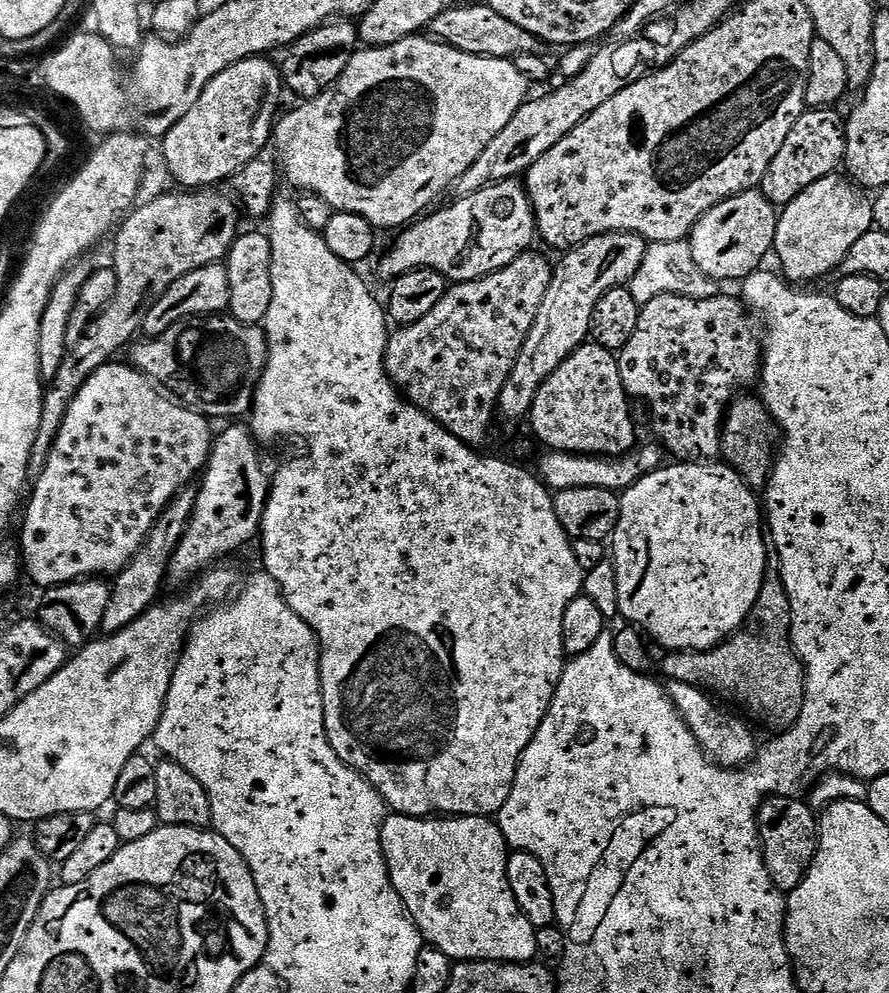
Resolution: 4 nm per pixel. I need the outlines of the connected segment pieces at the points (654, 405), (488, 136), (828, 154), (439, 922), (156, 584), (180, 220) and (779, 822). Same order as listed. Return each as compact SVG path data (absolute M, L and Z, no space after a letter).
M717 294L705 300L694 300L685 296L674 295L659 296L641 307L640 317L638 318L638 330L634 330L634 338L630 338L630 342L626 342L626 346L618 353L622 386L627 390L629 397L633 401L645 400L648 403L648 408L652 411L652 428L656 431L657 436L655 436L655 439L662 445L663 451L667 455L669 452L672 458L675 458L677 461L715 461L721 455L720 433L724 431L724 417L729 404L736 399L738 394L751 389L748 387L752 383L755 385L760 379L762 371L762 336L756 333L757 321L750 315L749 309L737 297L736 300L732 296L723 296L723 294Z
M424 34L407 36L402 42L394 42L390 46L381 48L361 47L350 58L346 70L322 94L318 94L312 100L297 103L293 112L288 112L279 117L274 125L274 148L276 144L276 160L284 171L284 176L299 191L304 194L311 194L318 198L326 198L332 209L338 212L349 212L366 218L372 227L377 230L383 228L403 229L411 225L417 218L423 217L433 207L431 205L447 190L448 187L459 185L462 174L478 162L478 154L494 142L494 137L502 134L506 126L510 126L510 118L518 114L524 101L529 99L530 85L522 74L518 74L518 66L510 60L502 58L490 58L478 54L466 54L457 48L451 48L449 44L442 44L439 40L433 40Z
M835 107L805 110L798 122L794 122L794 130L786 134L786 142L782 142L782 150L770 162L770 170L762 178L759 191L763 192L771 204L783 206L794 202L802 190L814 186L822 178L833 175L843 165L846 150L846 120L836 113Z
M392 814L382 826L382 850L392 885L418 926L425 945L442 950L454 962L495 960L498 964L527 964L537 959L536 928L518 910L506 878L508 843L499 823L487 816L421 818Z
M185 490L178 493L166 506L166 510L154 522L146 542L132 556L132 561L126 567L117 572L111 581L110 602L106 606L106 614L102 614L102 626L100 632L105 637L110 637L120 630L126 630L130 622L142 618L153 604L161 599L160 587L165 587L170 568L170 558L174 556L174 550L178 550L178 542L182 542L182 534L186 534L186 526L192 517L192 511L196 506L196 493Z
M200 190L195 194L180 195L184 196L156 196L149 204L141 203L119 225L111 260L118 278L118 294L114 294L110 306L106 306L104 313L84 331L84 337L69 347L68 357L62 366L58 366L58 374L45 391L42 422L38 422L38 438L34 438L30 454L29 477L38 477L42 470L46 470L58 430L62 430L62 422L66 422L66 414L74 398L78 398L78 390L86 386L90 374L113 363L119 357L116 355L124 347L125 351L141 335L146 314L150 314L162 294L166 294L178 278L221 263L236 241L241 231L242 208L231 195L223 196L220 190Z
M770 796L760 805L758 827L760 849L770 870L774 886L787 894L792 892L806 878L816 857L818 843L818 816L803 799L794 796Z

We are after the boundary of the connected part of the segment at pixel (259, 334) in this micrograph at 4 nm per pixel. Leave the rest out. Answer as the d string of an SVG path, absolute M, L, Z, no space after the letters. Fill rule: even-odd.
M213 314L203 318L189 318L170 326L161 336L153 336L131 345L130 363L169 397L175 398L186 408L192 408L203 416L228 420L231 416L247 417L252 410L252 400L268 361L268 343L263 327L243 324L228 314Z

